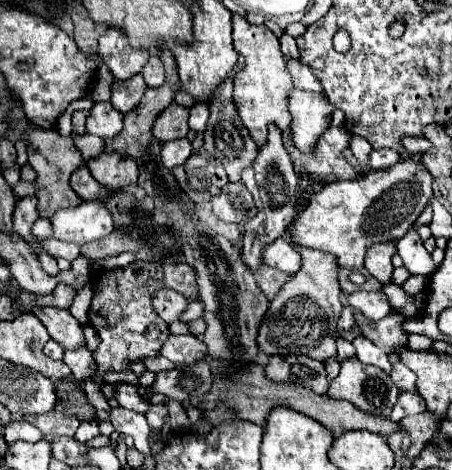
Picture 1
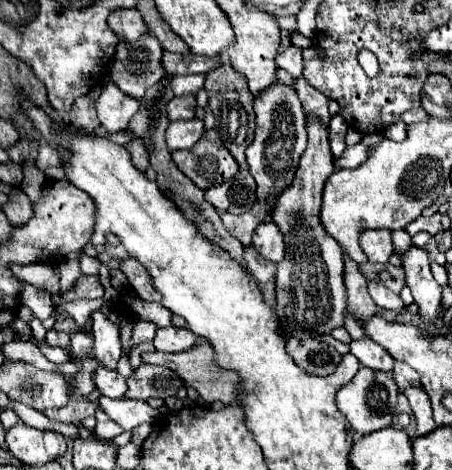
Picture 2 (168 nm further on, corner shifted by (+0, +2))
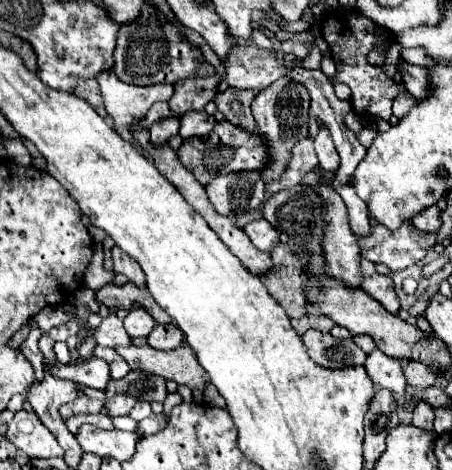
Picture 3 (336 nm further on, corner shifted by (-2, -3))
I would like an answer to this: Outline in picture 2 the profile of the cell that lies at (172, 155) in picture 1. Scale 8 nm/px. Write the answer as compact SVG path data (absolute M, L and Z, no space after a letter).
M194 117L190 121L174 121L166 129L166 143L170 151L190 149L204 133L204 121Z

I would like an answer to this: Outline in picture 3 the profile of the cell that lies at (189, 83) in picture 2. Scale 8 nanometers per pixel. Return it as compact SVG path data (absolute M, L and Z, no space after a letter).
M106 70L98 78L102 90L102 102L106 112L114 120L114 130L120 136L128 136L128 128L132 122L142 120L148 108L158 100L170 100L174 94L174 86L128 86L120 82L112 70Z

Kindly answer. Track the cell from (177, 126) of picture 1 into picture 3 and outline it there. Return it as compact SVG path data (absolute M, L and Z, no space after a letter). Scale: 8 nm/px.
M218 76L208 78L186 78L184 82L176 82L176 92L170 98L168 106L174 118L182 118L188 110L204 110L204 106L216 96Z

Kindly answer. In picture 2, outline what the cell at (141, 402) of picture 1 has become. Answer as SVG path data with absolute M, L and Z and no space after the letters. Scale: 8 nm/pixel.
M102 365L94 369L94 385L106 397L122 399L126 393L126 379L120 373L116 373L108 367L102 367Z

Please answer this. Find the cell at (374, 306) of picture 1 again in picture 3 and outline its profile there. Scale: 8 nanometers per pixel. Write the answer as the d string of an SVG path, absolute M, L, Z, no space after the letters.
M374 274L370 278L364 278L362 282L362 290L366 294L370 294L374 300L378 300L390 314L398 316L398 308L400 308L400 302L398 302L398 296L394 292L394 284L388 276L382 276L382 274Z

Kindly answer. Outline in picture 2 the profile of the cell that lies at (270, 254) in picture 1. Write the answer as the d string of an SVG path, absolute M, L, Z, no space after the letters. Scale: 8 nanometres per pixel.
M264 221L254 229L252 245L262 257L266 257L272 263L280 263L286 249L282 233L278 233L278 225L274 225L274 221Z

